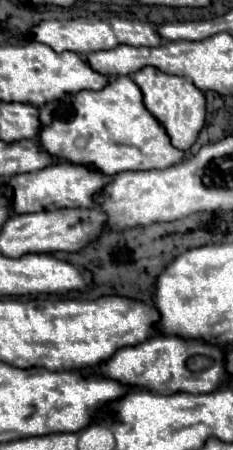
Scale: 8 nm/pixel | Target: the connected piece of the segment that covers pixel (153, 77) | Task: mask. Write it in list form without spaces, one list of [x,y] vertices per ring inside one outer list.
[[[151,66],[135,72],[131,76],[131,80],[141,88],[145,108],[165,128],[171,144],[177,150],[181,150],[181,152],[187,154],[191,150],[191,146],[195,144],[195,140],[197,140],[203,124],[205,124],[205,96],[203,96],[203,92],[197,90],[191,80],[163,74],[157,68],[151,68]]]

